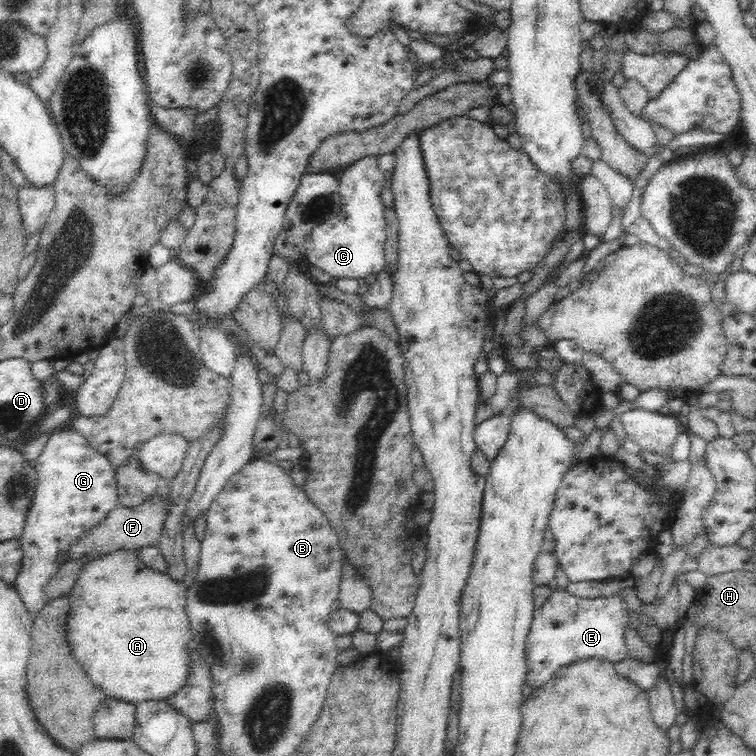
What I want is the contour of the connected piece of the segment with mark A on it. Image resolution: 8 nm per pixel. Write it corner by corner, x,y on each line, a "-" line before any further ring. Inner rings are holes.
116,550
92,559
77,575
74,586
68,590
69,615
65,636
74,658
88,678
108,696
131,703
165,700
182,688
189,669
189,656
195,651
187,634
186,586
176,583
165,572
146,566
132,550

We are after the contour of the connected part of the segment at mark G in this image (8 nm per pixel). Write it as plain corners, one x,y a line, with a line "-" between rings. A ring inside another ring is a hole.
70,423
53,430
39,457
34,460
37,482
26,513
22,536
22,566
15,587
26,610
38,614
45,602
43,587
58,572
70,543
77,541
87,530
100,524
119,504
117,479
112,463
106,455
90,447
89,441

